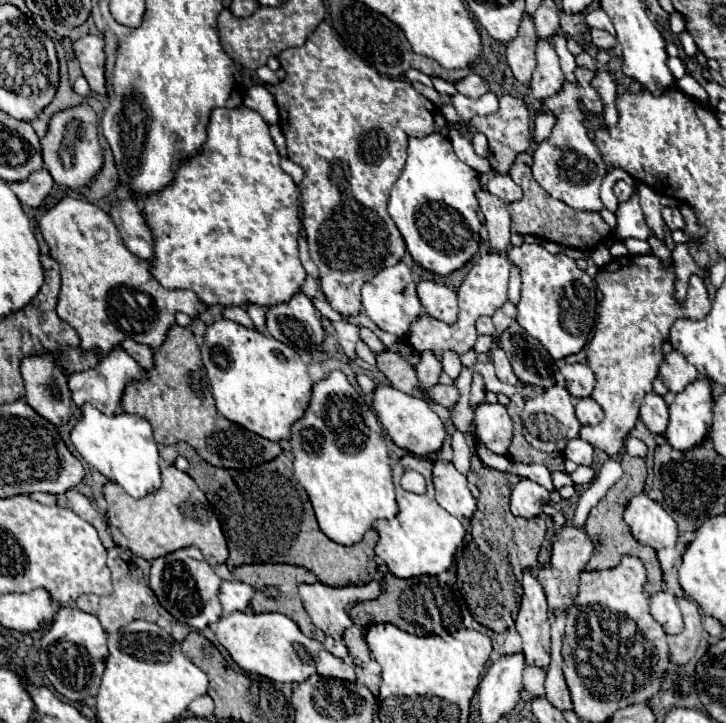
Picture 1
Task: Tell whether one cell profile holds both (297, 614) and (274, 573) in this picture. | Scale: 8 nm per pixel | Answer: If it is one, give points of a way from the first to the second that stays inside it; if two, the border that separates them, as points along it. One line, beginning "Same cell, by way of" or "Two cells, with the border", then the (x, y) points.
Same cell, by way of (292, 593)

